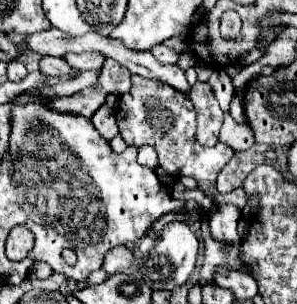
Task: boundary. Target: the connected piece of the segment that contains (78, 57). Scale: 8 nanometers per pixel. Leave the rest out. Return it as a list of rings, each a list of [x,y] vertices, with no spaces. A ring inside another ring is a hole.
[[[85,51],[85,53],[67,53],[65,61],[69,63],[69,67],[77,69],[77,71],[95,71],[97,75],[101,73],[103,61],[107,57],[103,53],[97,51]]]

